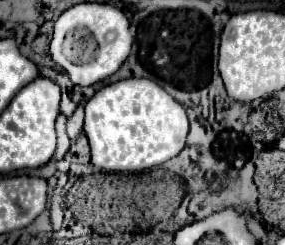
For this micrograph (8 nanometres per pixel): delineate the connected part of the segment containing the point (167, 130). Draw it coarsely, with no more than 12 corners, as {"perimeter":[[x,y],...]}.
{"perimeter":[[151,79],[85,105],[91,163],[163,165],[185,147],[185,109]]}

